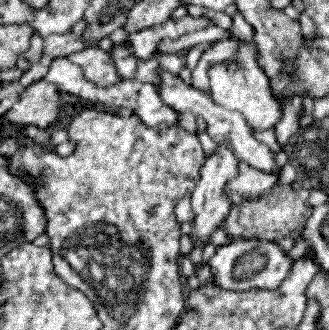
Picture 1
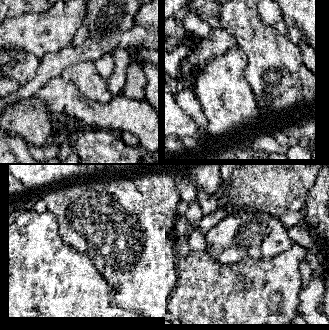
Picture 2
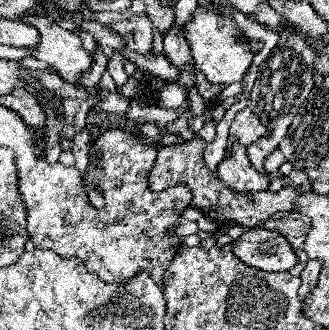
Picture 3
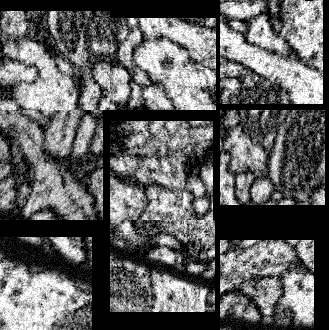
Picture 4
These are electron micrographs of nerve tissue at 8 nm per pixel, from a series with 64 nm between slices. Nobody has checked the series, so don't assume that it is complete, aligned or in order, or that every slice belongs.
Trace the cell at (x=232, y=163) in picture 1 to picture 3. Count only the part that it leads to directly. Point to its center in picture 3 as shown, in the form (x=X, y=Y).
(x=247, y=127)

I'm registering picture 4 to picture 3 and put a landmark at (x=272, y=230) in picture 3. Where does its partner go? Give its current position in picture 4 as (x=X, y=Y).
(x=237, y=294)

